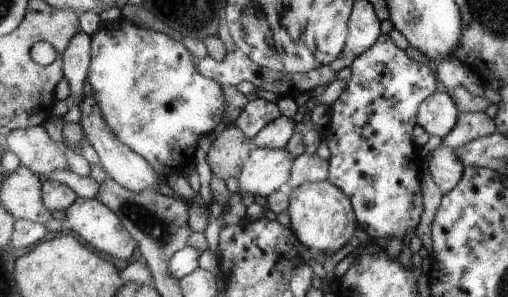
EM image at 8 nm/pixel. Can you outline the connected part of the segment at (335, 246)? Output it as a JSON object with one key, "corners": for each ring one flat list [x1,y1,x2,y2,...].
{"corners":[[312,181,288,190,290,229,307,249,338,252,347,244,356,244,356,212,346,194,328,181]]}

